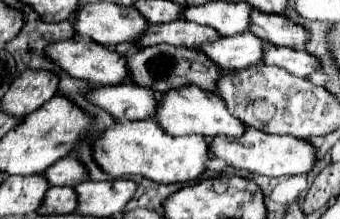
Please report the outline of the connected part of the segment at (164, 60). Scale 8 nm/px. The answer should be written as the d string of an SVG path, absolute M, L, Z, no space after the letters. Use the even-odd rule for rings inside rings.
M153 45L153 47L143 47L135 55L127 59L131 79L141 85L141 87L151 87L157 93L165 95L167 91L187 87L187 85L199 85L205 91L215 91L217 79L225 75L221 67L217 67L207 55L203 55L197 49L187 49L187 47L173 47L173 45Z

